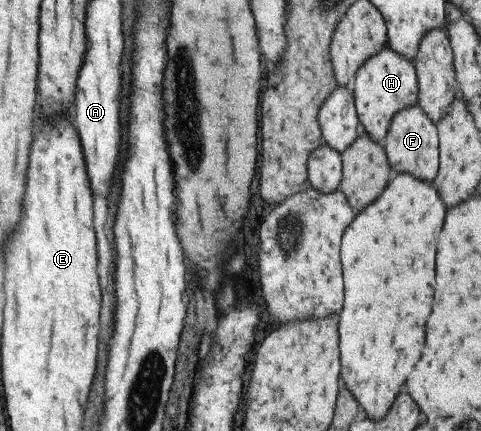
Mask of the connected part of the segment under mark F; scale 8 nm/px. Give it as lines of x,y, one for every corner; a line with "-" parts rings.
417,104
405,107
391,117
381,145
393,173
409,173
425,183
433,181
438,169
438,134
436,125

